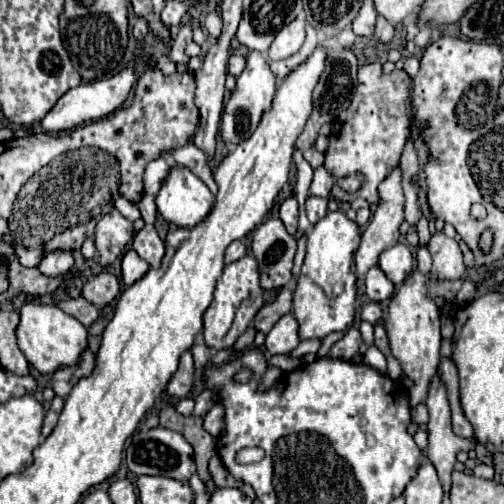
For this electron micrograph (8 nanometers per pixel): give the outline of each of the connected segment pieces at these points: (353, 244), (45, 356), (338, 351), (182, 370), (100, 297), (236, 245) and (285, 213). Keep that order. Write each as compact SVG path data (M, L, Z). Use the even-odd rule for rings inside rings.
M342 210L328 212L306 236L306 258L294 290L294 314L300 322L300 338L324 338L330 332L348 330L354 320L356 268L354 252L360 246L360 228Z
M24 302L18 308L20 322L16 326L16 342L26 356L28 364L40 374L56 372L58 366L72 366L78 362L82 350L88 346L86 328L66 312L56 306L46 306L38 302Z
M350 328L350 330L346 332L346 336L344 336L342 340L338 340L338 342L330 348L330 356L332 356L332 358L344 358L344 360L348 360L348 358L352 358L352 356L358 352L360 342L362 342L362 336L360 336L358 328Z
M184 352L182 358L180 358L180 366L178 366L176 374L168 382L168 394L184 398L190 392L190 388L192 388L192 380L194 380L192 352Z
M100 272L92 280L88 280L82 288L82 296L94 306L104 306L112 302L118 294L118 278L110 272Z
M234 240L234 242L228 246L228 250L226 250L224 262L226 262L226 264L236 262L236 260L240 260L244 254L246 254L246 246L244 246L240 240Z
M288 196L282 202L282 206L280 206L280 220L284 222L284 226L286 226L286 230L290 234L296 232L296 228L298 228L298 202L296 202L294 196Z

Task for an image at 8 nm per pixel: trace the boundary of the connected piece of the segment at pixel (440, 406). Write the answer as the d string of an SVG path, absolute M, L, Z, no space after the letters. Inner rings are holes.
M436 374L430 382L426 406L430 412L428 420L428 460L434 464L444 492L450 492L450 474L456 464L456 454L460 450L472 450L474 442L468 438L458 438L452 432L450 408L446 398L446 386Z

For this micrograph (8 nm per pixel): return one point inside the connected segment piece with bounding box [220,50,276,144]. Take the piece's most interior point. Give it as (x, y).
(255, 87)

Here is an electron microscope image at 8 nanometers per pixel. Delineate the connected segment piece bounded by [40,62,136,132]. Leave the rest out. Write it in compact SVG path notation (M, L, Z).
M130 62L118 74L114 74L110 78L94 80L94 82L80 84L80 86L68 90L56 102L56 106L46 114L46 118L40 124L42 124L42 128L46 132L60 132L60 130L72 130L78 124L86 124L86 122L94 122L98 118L104 118L110 112L114 112L118 106L124 104L124 100L128 98L128 94L130 94L134 84L136 84L136 64Z

